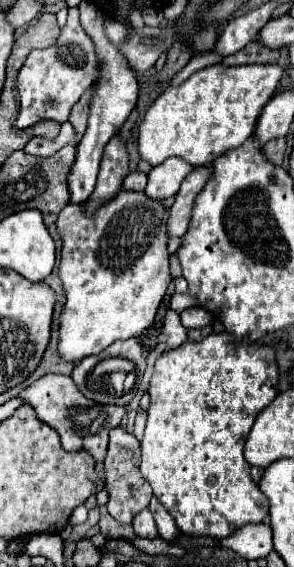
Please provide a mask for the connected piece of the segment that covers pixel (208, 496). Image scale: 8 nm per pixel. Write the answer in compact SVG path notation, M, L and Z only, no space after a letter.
M222 331L222 333L212 333L208 337L204 337L202 341L184 341L180 347L176 349L168 349L164 351L154 367L154 375L150 379L150 387L148 387L148 395L150 395L150 411L148 411L148 421L146 421L146 433L142 439L142 463L140 463L140 471L142 475L148 479L148 483L154 489L156 499L168 509L168 513L172 513L172 517L176 519L176 525L180 527L182 533L186 535L208 535L208 537L216 537L216 539L224 539L228 535L232 535L236 529L240 529L246 523L262 523L264 517L268 515L268 497L264 497L264 493L260 491L260 487L252 481L250 477L250 465L242 455L246 437L252 429L252 423L256 419L256 415L268 407L276 393L278 393L278 365L276 365L276 351L270 345L260 345L260 343L252 343L248 339L236 341L230 333Z

